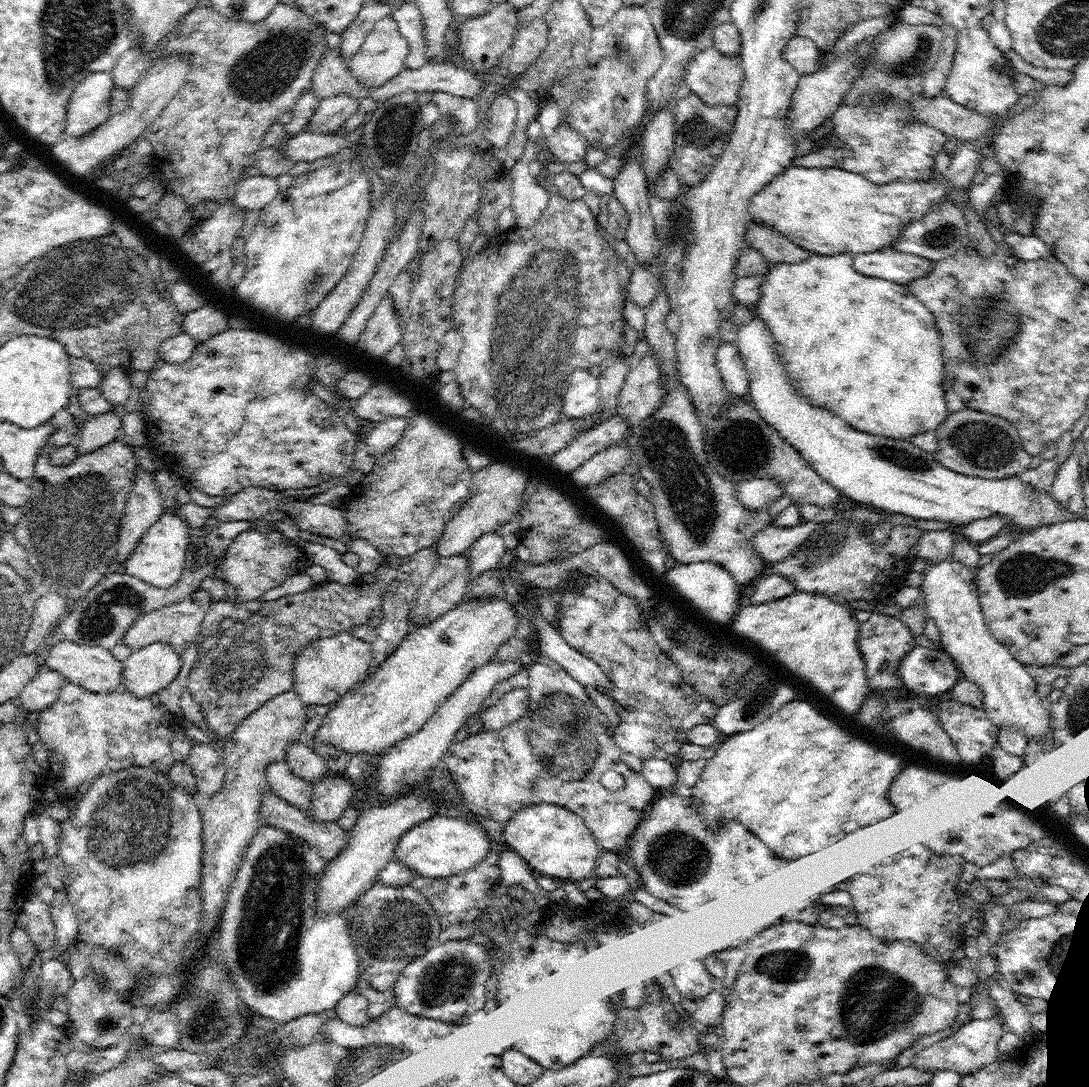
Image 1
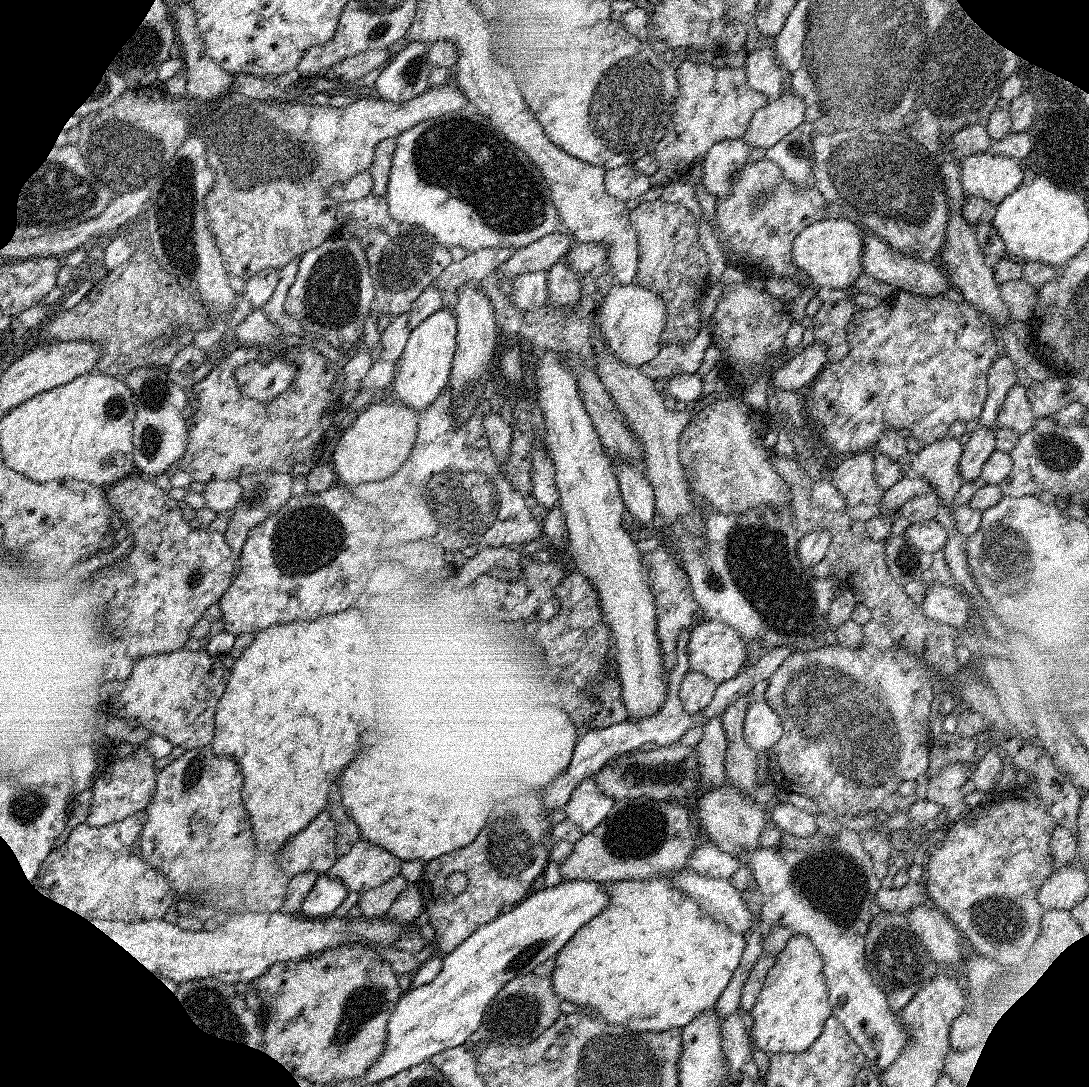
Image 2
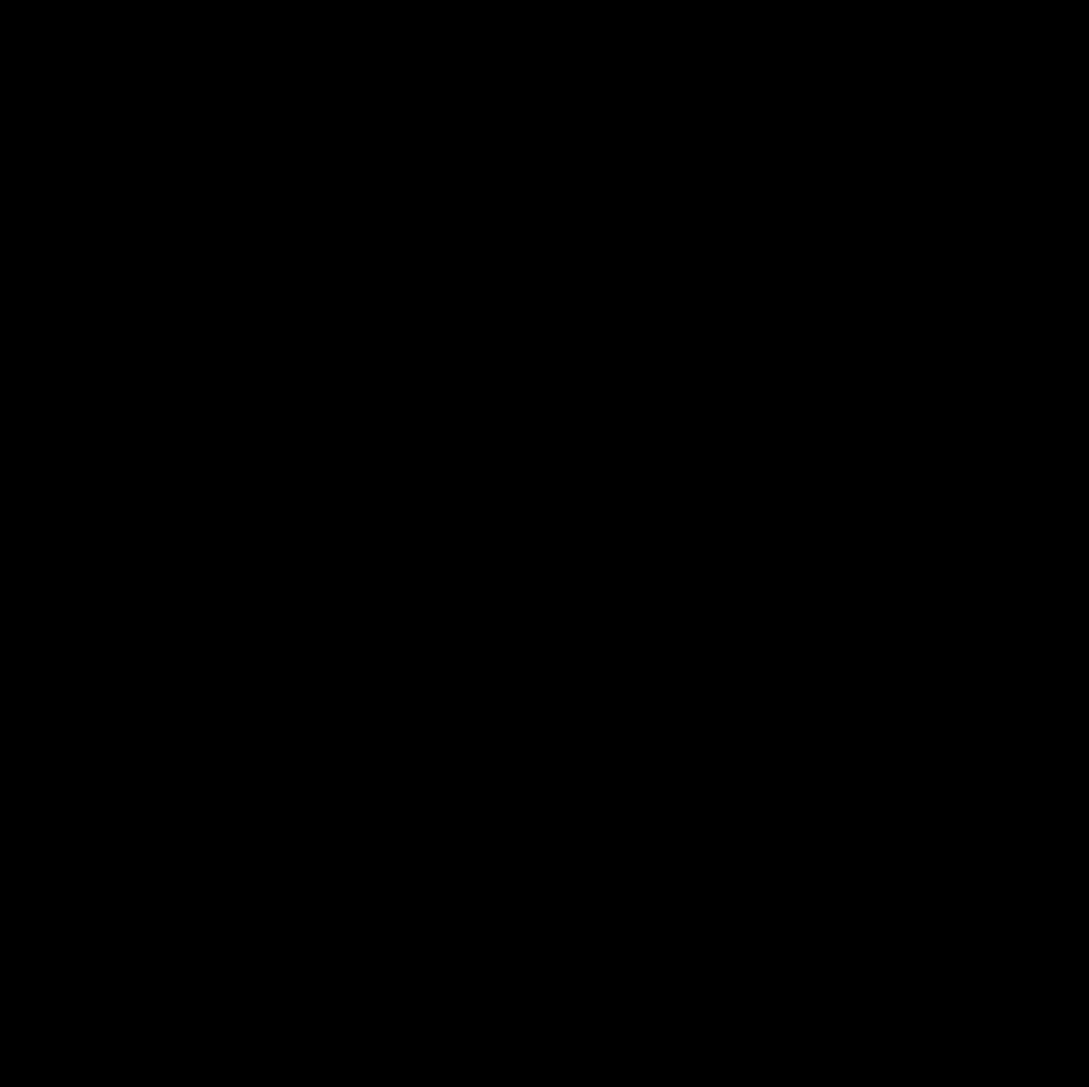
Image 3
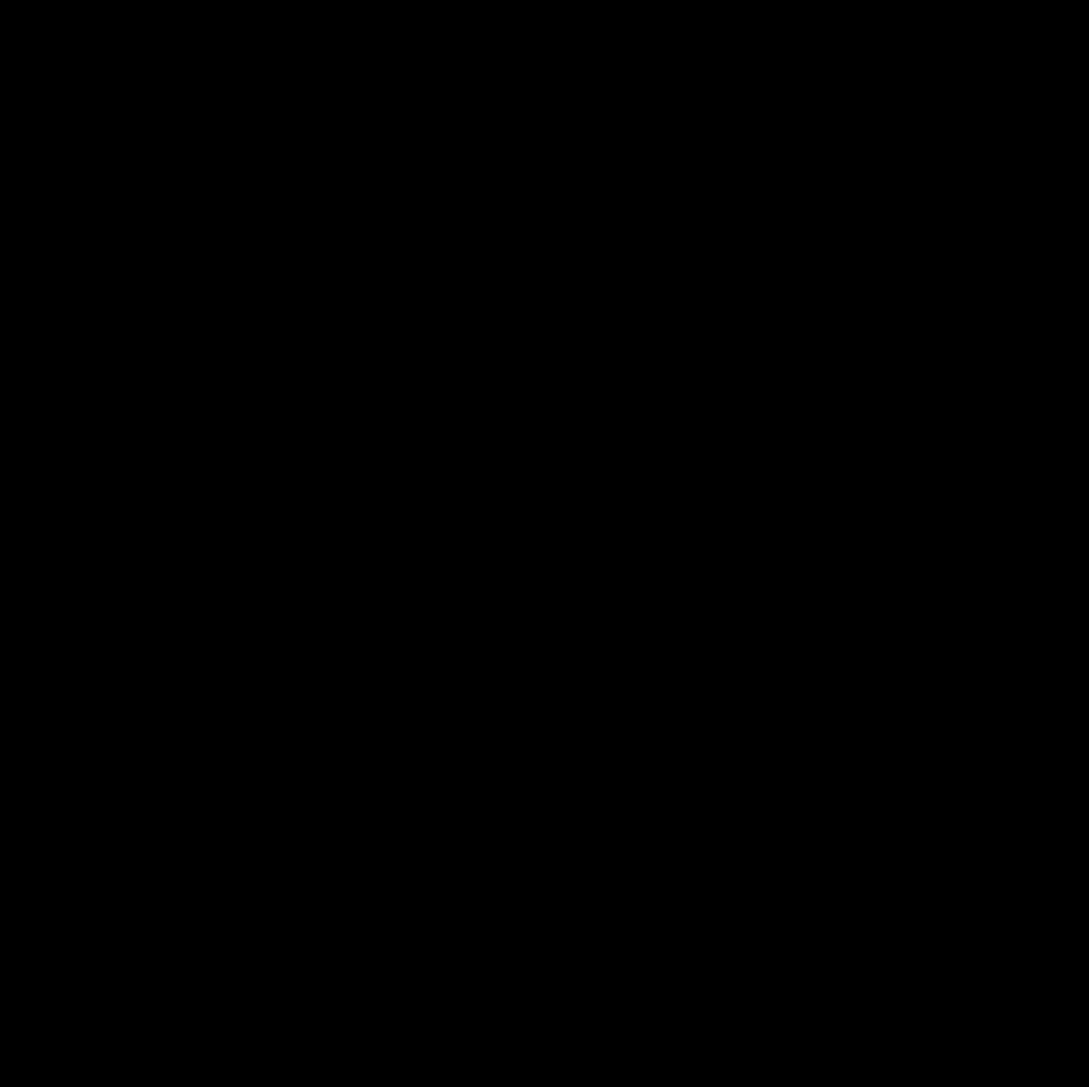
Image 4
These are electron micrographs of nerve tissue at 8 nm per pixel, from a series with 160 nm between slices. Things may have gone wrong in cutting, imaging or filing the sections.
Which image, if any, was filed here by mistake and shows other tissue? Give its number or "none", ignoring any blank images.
none

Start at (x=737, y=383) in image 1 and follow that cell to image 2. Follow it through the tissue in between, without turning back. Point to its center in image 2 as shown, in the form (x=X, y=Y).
(x=708, y=859)

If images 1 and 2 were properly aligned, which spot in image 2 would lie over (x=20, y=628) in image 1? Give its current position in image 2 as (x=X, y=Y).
(x=834, y=92)

